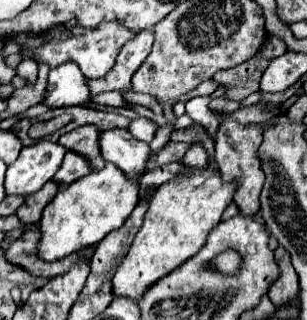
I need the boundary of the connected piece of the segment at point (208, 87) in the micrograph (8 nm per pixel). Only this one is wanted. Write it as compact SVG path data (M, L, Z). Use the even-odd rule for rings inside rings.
M213 78L204 81L194 90L190 91L189 93L182 95L177 99L177 102L188 102L189 100L193 99L196 96L203 96L203 95L210 95L218 88L217 83L213 81Z

